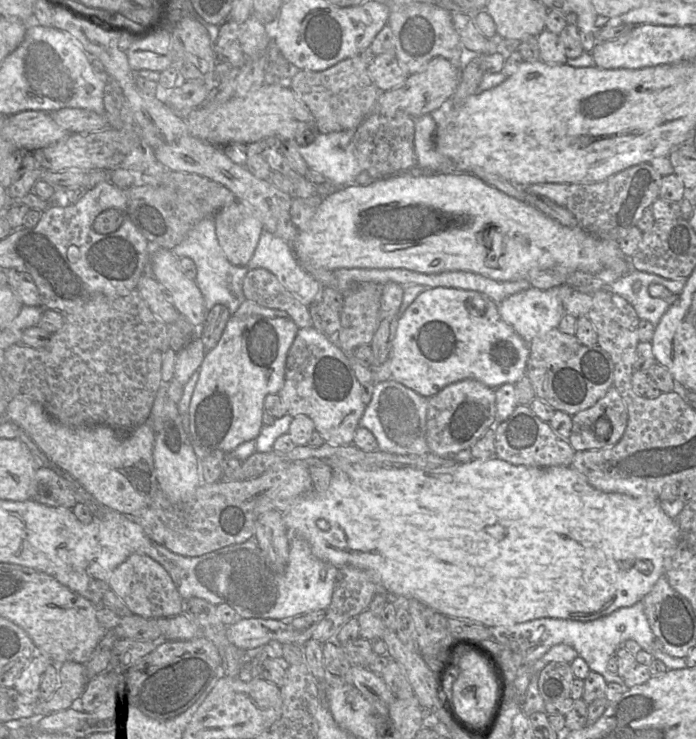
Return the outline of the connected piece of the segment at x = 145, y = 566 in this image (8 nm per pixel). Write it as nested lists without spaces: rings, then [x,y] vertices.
[[[133,554],[115,568],[109,578],[109,588],[133,614],[144,618],[172,618],[185,611],[186,601],[169,573],[161,564],[145,554]]]

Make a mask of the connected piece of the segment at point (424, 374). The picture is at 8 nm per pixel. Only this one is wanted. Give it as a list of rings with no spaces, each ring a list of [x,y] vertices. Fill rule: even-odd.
[[[437,287],[420,293],[399,319],[388,361],[391,379],[431,398],[447,385],[465,379],[475,379],[493,389],[503,384],[515,385],[526,375],[529,354],[529,343],[501,318],[498,304],[487,295],[471,290]]]

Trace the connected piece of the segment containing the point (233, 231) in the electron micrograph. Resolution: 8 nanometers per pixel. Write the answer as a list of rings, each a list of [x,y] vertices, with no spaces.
[[[236,200],[214,215],[216,236],[226,258],[235,266],[244,266],[252,258],[264,226],[259,216],[248,206]]]

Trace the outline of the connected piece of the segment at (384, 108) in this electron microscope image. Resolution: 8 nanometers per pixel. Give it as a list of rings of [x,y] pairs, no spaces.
[[[435,57],[422,71],[409,75],[399,87],[381,92],[375,104],[375,111],[385,116],[393,116],[397,111],[403,111],[414,119],[430,114],[452,97],[459,84],[461,69],[444,57]]]

